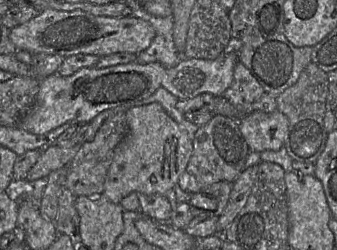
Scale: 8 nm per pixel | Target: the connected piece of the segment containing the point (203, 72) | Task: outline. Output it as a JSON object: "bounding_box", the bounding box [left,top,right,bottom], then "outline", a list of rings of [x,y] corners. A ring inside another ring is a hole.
{"bounding_box":[18,52,238,135],"outline":[[[223,52],[213,60],[182,58],[171,68],[165,68],[158,62],[140,64],[133,61],[105,68],[81,68],[68,77],[56,73],[40,81],[36,101],[18,127],[32,134],[43,135],[65,123],[87,124],[105,110],[140,106],[160,87],[179,100],[202,93],[221,96],[233,81],[234,67],[238,61],[238,53]]]}

